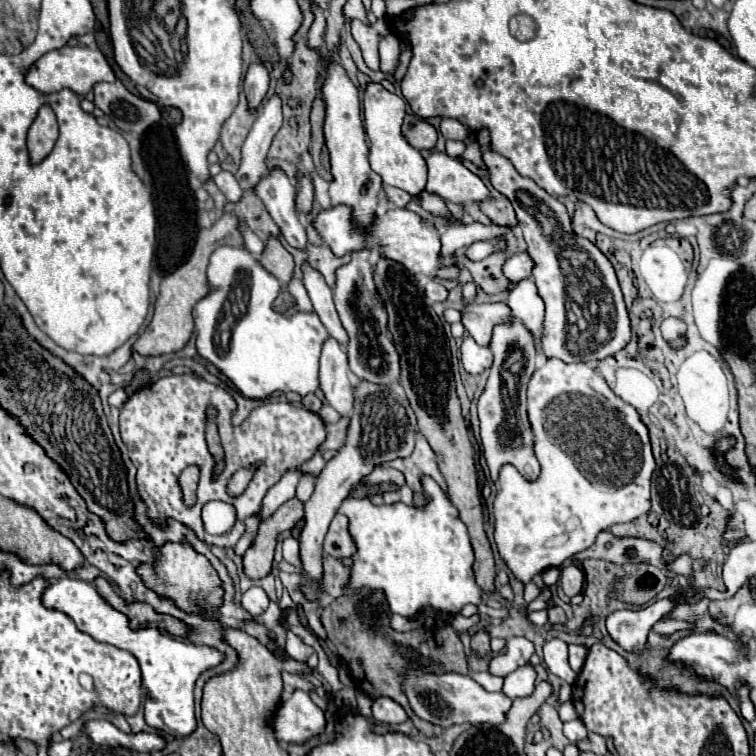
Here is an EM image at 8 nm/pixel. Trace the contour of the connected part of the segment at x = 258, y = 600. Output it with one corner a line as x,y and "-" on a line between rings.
250,588
248,592
242,594
242,606
252,616
260,616
268,608
268,596
266,596
266,592
262,588

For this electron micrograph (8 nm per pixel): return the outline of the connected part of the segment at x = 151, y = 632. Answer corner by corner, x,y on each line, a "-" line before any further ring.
78,578
52,580
48,590
44,590
44,598
40,600
44,602
44,606
52,610
60,610
62,614
68,614
76,622
76,628
80,632
92,636
98,642
108,642
136,656
142,668
142,688
146,692
144,720
148,726
160,730
162,734
170,734
174,738
186,738
196,730
194,682
202,670
222,662
222,654
218,650
186,644
172,636
164,636
156,628
132,630
124,614
116,612
110,604
106,604
90,582

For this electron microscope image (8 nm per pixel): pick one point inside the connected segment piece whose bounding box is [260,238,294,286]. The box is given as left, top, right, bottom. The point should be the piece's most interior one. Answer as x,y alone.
275,258

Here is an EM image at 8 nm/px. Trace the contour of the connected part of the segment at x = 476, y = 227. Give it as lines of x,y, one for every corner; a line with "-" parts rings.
466,224
466,226
448,226
440,230
440,258
444,260
446,256
454,254
460,248
468,248
476,240
492,240
504,234
506,228
494,226
494,224

